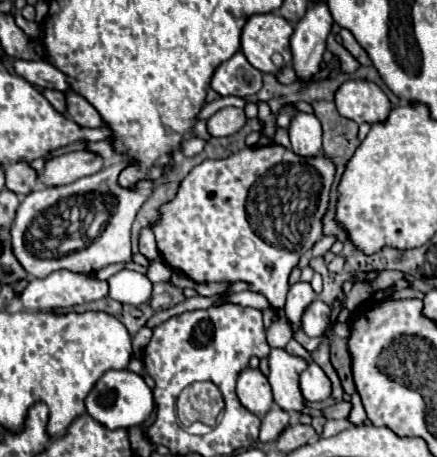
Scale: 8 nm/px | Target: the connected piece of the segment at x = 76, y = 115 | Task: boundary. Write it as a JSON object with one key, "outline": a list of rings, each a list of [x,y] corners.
{"outline":[[[73,90],[65,92],[65,104],[67,104],[67,116],[87,128],[101,128],[103,120],[99,116],[99,112],[79,94],[75,94]]]}

